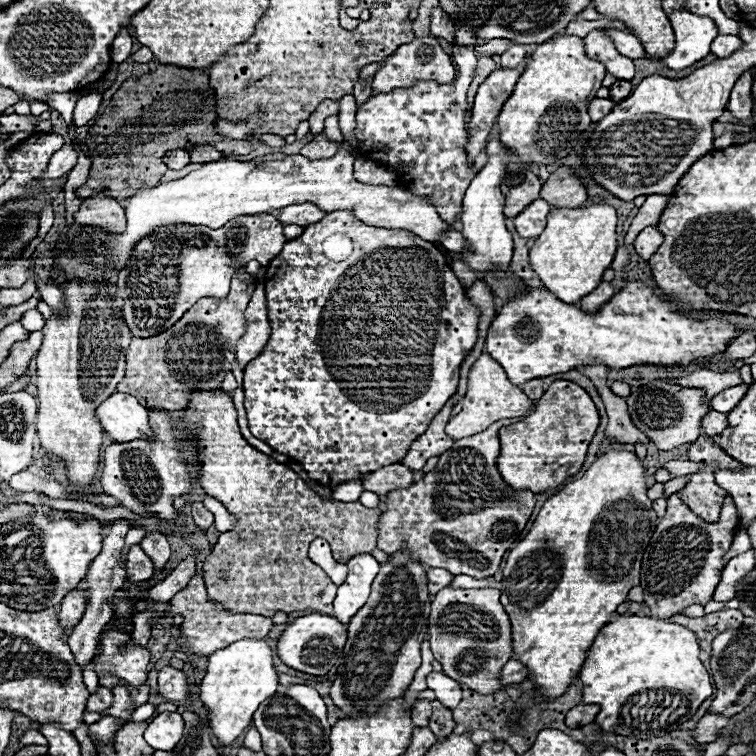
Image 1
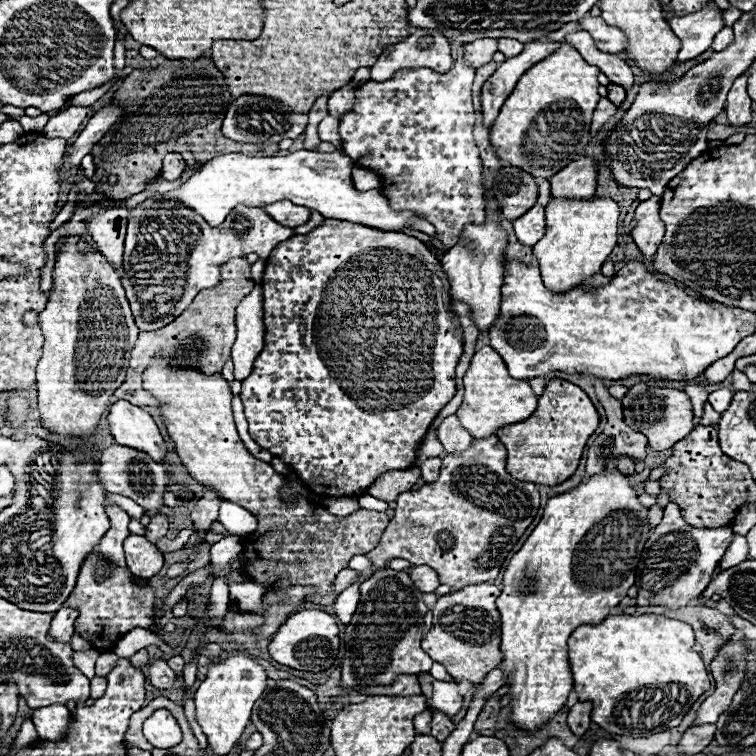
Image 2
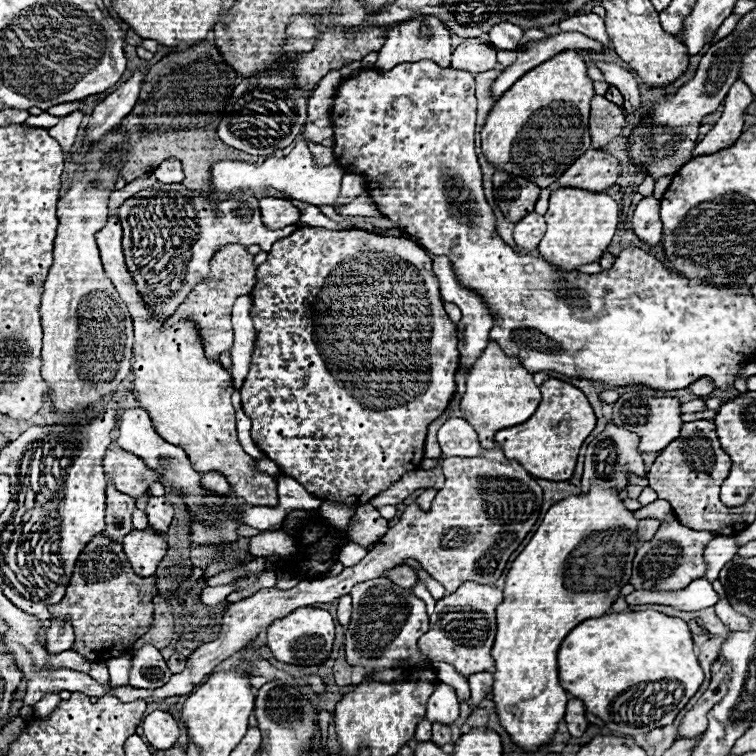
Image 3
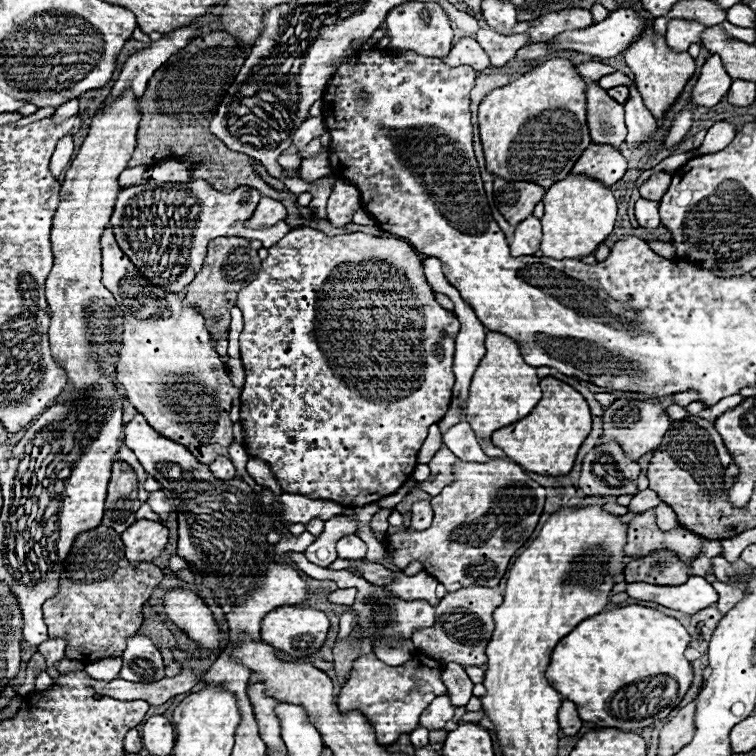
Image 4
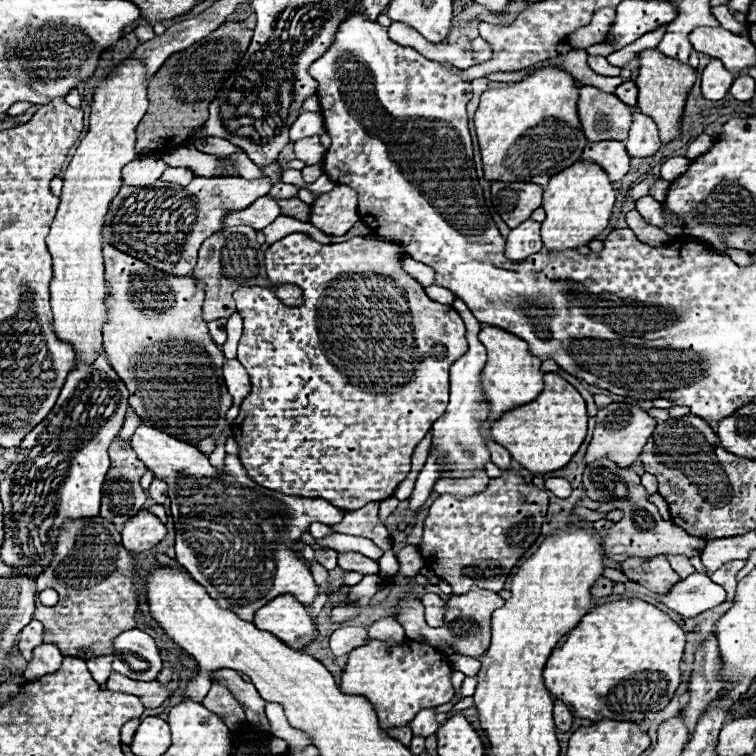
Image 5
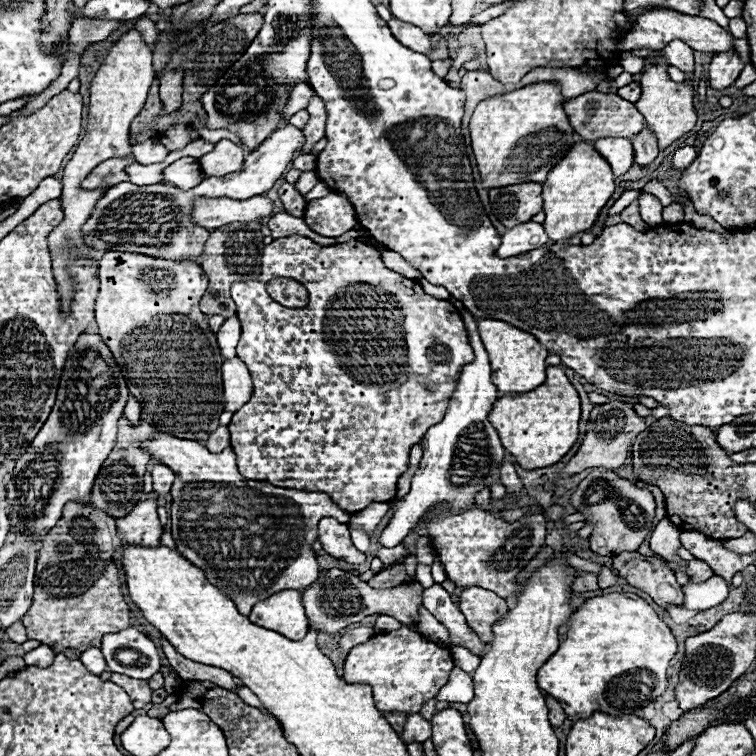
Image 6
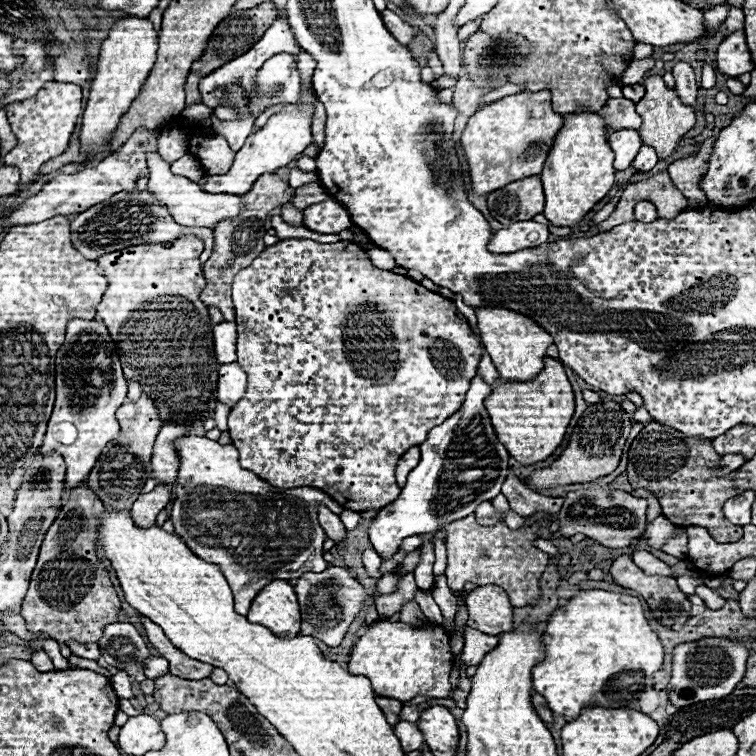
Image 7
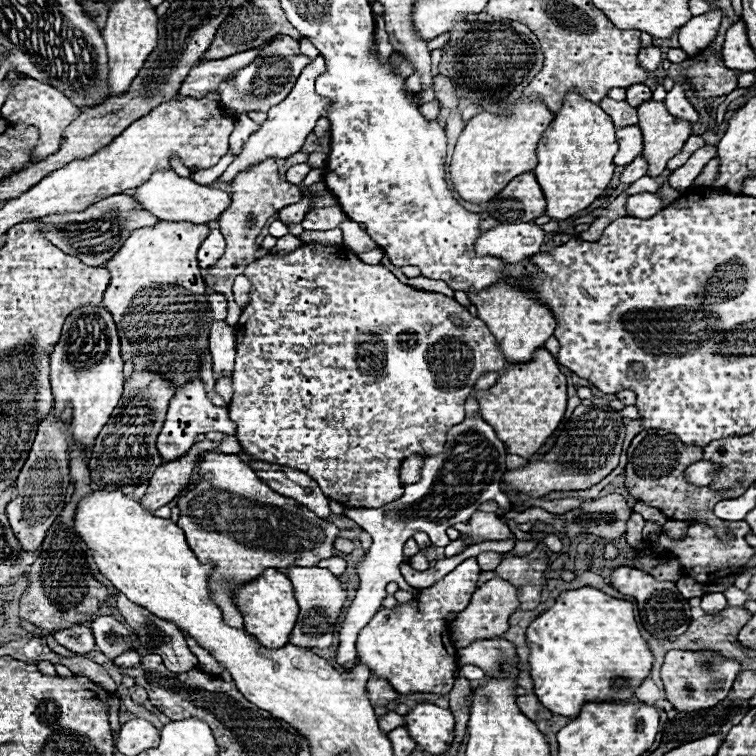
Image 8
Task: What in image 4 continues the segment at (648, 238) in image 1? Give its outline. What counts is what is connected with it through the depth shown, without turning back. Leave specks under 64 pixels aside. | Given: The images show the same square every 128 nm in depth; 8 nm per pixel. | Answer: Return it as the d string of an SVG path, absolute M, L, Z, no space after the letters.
M640 198L636 202L636 220L642 228L658 228L660 224L660 216L658 216L658 202L654 200L646 200Z

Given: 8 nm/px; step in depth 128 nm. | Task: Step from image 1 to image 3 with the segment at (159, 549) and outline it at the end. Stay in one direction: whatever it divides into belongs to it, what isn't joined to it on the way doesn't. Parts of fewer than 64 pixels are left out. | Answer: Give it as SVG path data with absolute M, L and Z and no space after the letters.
M150 496L146 514L148 514L148 522L152 528L166 532L174 516L174 506L166 500L166 496Z

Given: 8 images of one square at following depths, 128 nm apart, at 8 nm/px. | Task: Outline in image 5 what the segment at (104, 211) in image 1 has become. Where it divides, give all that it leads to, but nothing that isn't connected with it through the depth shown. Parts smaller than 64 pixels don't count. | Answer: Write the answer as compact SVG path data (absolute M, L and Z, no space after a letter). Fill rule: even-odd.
M104 244L104 262L106 262L104 304L108 310L102 328L104 354L108 356L110 366L128 386L130 406L144 420L144 424L154 426L170 436L178 436L180 440L198 446L204 454L210 454L214 450L214 440L228 426L224 416L226 410L232 406L232 396L228 394L226 384L222 380L222 364L226 358L210 338L206 322L202 320L204 284L194 276L174 276L168 272L160 272L138 258L118 252L110 244ZM208 436L212 436L212 442L200 442Z

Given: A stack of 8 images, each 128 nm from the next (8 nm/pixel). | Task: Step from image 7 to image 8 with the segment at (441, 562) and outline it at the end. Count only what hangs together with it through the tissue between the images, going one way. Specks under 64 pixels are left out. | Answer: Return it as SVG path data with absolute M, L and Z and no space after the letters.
M476 414L470 420L464 420L448 430L444 452L438 456L424 458L422 478L416 484L404 486L404 496L394 500L392 504L384 504L382 508L344 508L344 516L354 520L356 524L366 530L374 542L364 558L356 566L356 574L360 578L360 586L352 604L348 606L344 620L340 622L338 630L338 652L336 664L344 670L352 670L358 664L356 656L356 636L374 616L374 612L382 606L386 598L386 584L396 582L399 588L418 594L400 574L400 564L406 560L402 546L404 542L414 536L416 532L426 532L435 546L448 546L450 538L446 528L454 526L456 522L466 522L482 502L496 500L500 496L500 482L506 472L506 448L496 438L494 430Z

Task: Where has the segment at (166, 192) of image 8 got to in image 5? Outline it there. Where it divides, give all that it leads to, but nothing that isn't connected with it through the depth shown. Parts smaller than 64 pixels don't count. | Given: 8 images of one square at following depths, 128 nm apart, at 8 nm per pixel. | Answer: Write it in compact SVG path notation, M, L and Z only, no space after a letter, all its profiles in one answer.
M262 196L244 210L230 210L224 216L222 224L224 226L246 224L246 226L252 226L254 230L262 230L268 224L272 224L278 216L280 216L280 206L276 204L276 200L270 196Z

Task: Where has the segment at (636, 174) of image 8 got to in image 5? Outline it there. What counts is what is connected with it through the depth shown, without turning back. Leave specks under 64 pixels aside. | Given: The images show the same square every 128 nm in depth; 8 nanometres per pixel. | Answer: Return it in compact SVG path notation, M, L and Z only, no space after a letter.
M634 108L634 122L630 128L630 136L626 140L628 154L634 158L650 158L660 150L658 128L654 120L644 116L638 108Z

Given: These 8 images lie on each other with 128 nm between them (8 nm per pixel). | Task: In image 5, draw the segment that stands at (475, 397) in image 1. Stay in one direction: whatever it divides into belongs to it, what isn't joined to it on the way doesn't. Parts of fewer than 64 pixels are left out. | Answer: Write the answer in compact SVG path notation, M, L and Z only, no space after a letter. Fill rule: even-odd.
M486 324L480 330L480 342L488 350L488 362L482 372L482 386L484 386L486 398L490 402L490 416L488 416L486 424L482 426L484 436L486 436L490 424L498 416L502 416L510 408L516 408L516 406L522 406L522 404L528 404L530 400L534 400L542 392L544 382L542 382L542 370L540 370L542 362L530 354L528 344L522 338L518 338L510 332L504 332L502 328ZM486 440L488 442L488 448L490 448L490 454L492 454L492 462L500 468L500 470L510 470L512 466L510 466L510 462L512 462L512 458L510 458L510 452L506 450L506 448L502 448L502 446L496 446L496 442L492 442L492 440Z

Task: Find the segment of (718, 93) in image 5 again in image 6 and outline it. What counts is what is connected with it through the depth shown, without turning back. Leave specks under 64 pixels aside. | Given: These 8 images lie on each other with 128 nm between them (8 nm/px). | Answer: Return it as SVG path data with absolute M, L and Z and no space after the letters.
M720 52L710 62L710 84L716 90L724 90L734 84L742 68L744 68L744 62L738 52Z

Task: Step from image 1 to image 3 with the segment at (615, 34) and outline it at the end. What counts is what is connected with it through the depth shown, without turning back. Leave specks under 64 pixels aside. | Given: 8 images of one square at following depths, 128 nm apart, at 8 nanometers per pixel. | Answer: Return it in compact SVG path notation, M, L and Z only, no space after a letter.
M582 14L582 16L572 16L564 22L558 24L560 26L560 32L582 32L606 46L610 46L610 38L606 34L606 28L604 28L604 20L596 14Z

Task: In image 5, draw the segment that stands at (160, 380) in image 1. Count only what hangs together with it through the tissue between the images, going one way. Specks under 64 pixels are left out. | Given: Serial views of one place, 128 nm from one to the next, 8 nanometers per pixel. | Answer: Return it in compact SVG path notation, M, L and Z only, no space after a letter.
M234 226L234 228L222 228L222 232L216 232L214 236L206 238L206 242L200 246L198 264L194 268L194 278L202 280L206 284L206 300L204 300L204 320L218 320L228 318L236 312L236 304L232 298L234 288L240 288L242 284L250 286L268 286L268 278L264 272L264 260L262 260L262 248L256 240L256 230L250 226Z

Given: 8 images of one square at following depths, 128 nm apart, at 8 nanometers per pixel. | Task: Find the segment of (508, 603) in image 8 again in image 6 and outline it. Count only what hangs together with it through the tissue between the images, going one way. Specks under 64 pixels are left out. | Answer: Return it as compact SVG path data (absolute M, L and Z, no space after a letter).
M472 586L460 594L460 610L480 640L492 642L494 624L502 620L510 608L496 592Z

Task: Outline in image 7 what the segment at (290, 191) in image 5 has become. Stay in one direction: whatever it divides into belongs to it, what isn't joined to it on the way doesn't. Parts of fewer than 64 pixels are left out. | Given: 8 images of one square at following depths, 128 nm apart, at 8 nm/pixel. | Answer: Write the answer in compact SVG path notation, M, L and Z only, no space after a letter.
M290 202L282 206L282 218L284 218L288 224L302 226L302 212L298 212Z

